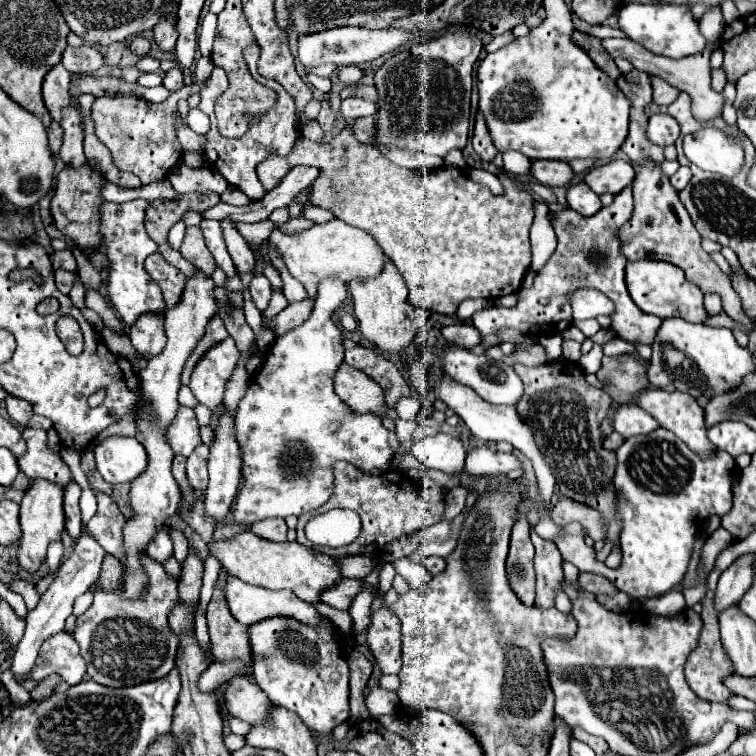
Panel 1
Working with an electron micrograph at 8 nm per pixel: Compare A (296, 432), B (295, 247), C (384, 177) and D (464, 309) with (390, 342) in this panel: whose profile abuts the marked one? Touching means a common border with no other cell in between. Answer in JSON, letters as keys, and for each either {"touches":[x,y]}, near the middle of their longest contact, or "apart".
{"A":{"touches":[348,291]},"B":{"touches":[370,276]},"C":{"touches":[404,281]},"D":"apart"}

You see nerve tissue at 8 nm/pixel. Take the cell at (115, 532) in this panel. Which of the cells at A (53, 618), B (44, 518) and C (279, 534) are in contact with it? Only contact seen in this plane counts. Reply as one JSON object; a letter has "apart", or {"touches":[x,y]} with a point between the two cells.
{"A":{"touches":[95,539]},"B":"apart","C":"apart"}

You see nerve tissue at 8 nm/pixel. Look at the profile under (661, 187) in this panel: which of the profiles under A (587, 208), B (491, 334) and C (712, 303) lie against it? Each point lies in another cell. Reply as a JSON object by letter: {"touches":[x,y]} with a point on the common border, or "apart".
{"A":"apart","B":{"touches":[625,223]},"C":{"touches":[719,296]}}

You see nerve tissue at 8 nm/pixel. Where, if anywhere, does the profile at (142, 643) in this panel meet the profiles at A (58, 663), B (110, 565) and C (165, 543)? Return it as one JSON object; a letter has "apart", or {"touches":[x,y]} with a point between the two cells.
{"A":{"touches":[79,652]},"B":{"touches":[117,585]},"C":{"touches":[152,558]}}

